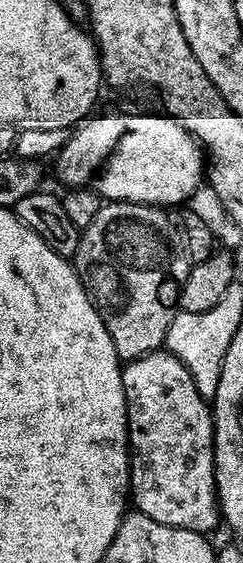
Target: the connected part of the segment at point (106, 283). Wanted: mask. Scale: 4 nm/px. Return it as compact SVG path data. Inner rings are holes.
M112 201L103 204L100 215L96 215L96 219L92 219L92 223L79 236L78 246L72 258L74 270L77 271L79 279L85 284L95 307L98 308L98 314L102 317L104 327L108 331L108 335L112 335L112 343L123 362L135 361L149 353L159 352L165 346L168 327L172 323L172 319L178 309L177 292L173 288L170 290L168 286L162 285L162 257L166 257L170 253L169 247L166 246L166 232L170 229L170 217L166 213L169 212L157 205L141 205L140 203L132 203L131 201Z

